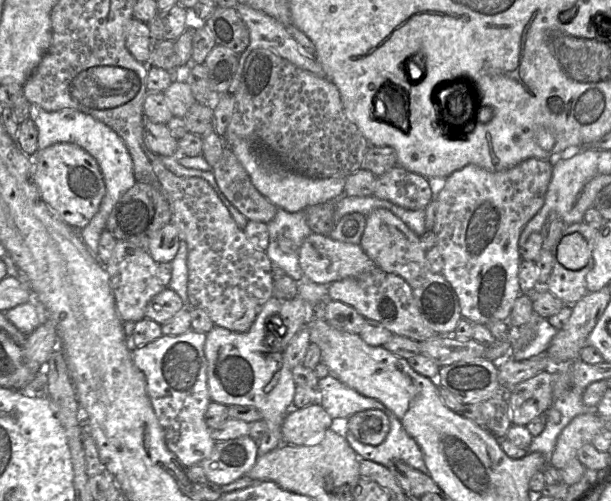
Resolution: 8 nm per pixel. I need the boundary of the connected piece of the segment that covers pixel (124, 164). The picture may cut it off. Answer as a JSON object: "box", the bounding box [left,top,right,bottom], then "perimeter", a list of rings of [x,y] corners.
{"box":[29,103,136,257],"perimeter":[[[31,103],[29,118],[35,123],[38,130],[38,150],[60,142],[75,143],[87,151],[100,168],[105,184],[105,194],[90,222],[82,229],[75,229],[92,255],[97,257],[100,235],[106,229],[107,219],[112,209],[121,196],[136,182],[131,155],[122,139],[113,129],[81,111],[70,108],[46,111],[41,106]]]}

